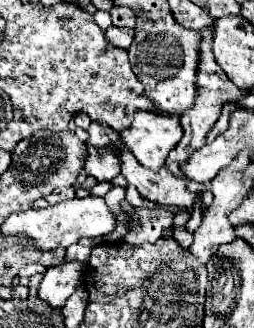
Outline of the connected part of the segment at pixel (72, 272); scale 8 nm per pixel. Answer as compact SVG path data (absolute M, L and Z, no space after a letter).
M62 261L60 265L48 267L38 289L38 297L50 303L52 307L64 307L64 301L82 285L84 263L80 261Z

